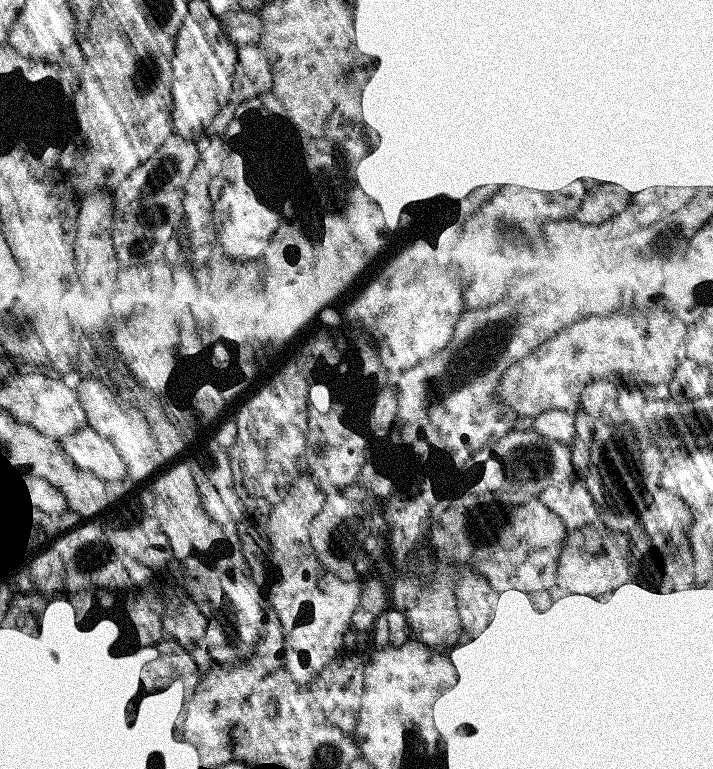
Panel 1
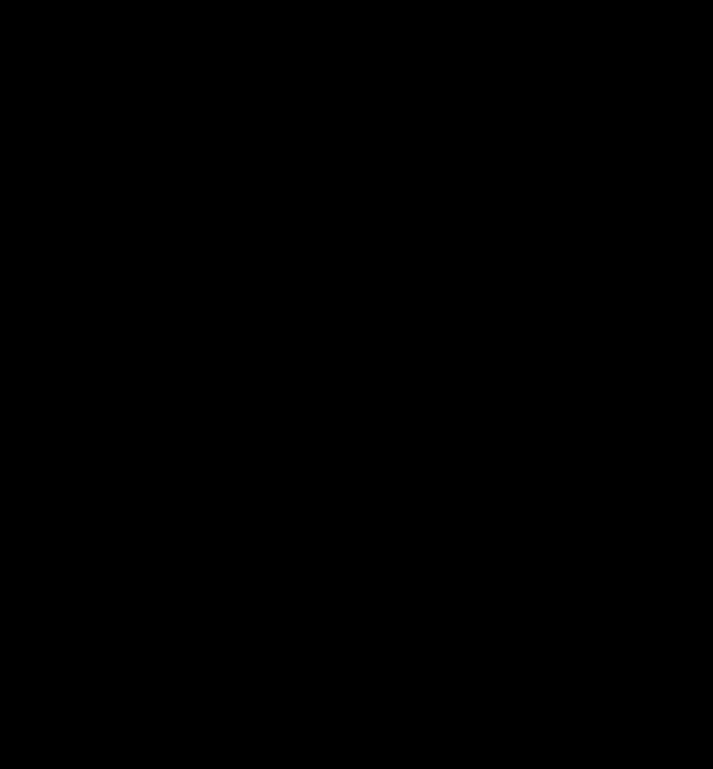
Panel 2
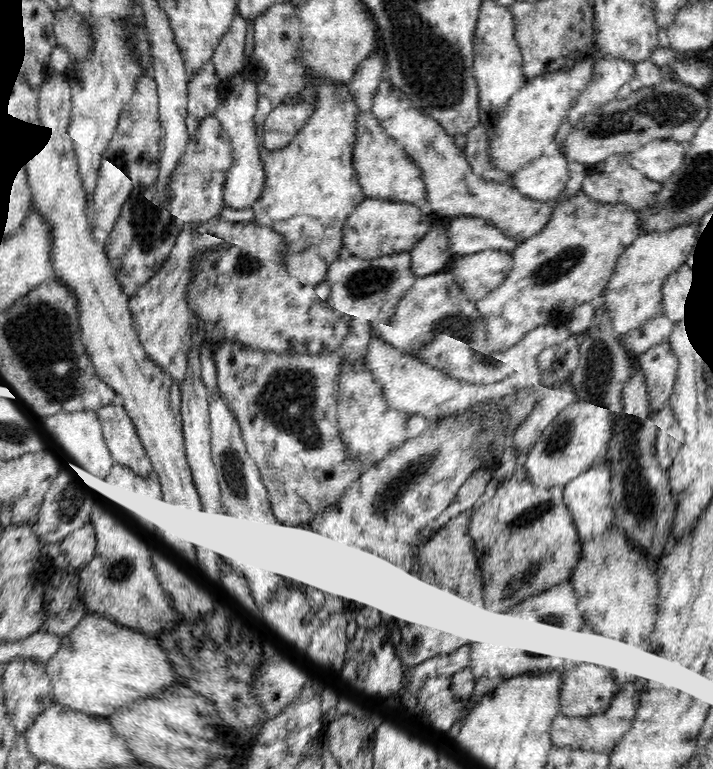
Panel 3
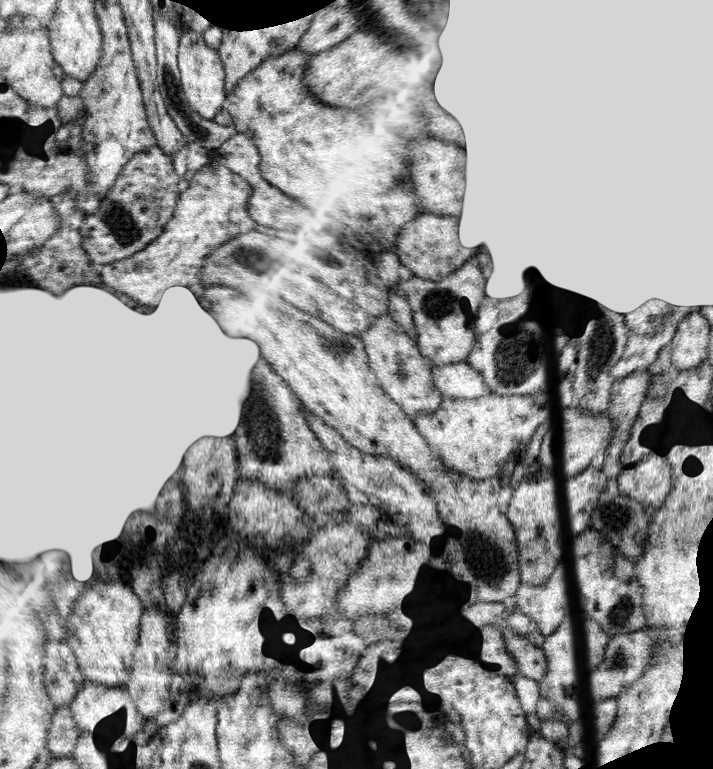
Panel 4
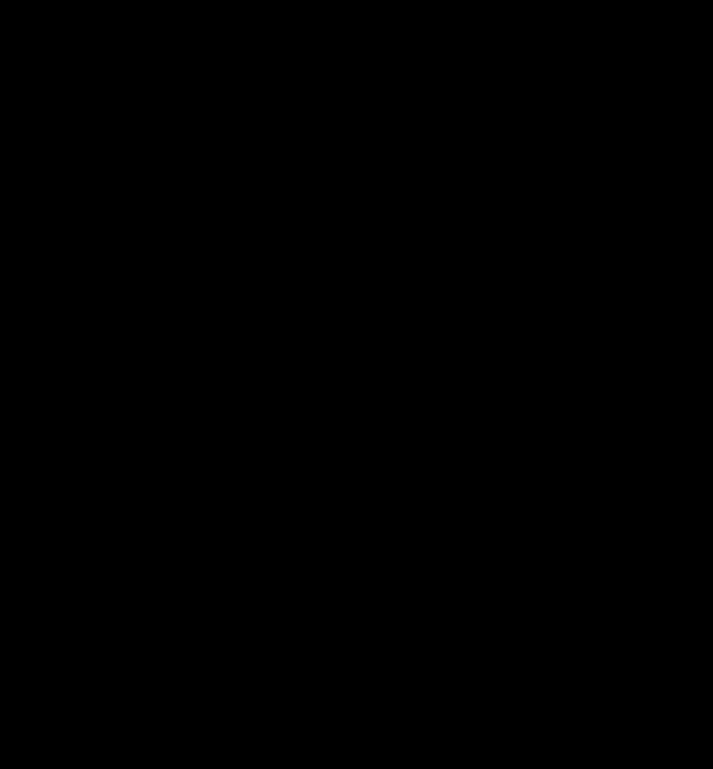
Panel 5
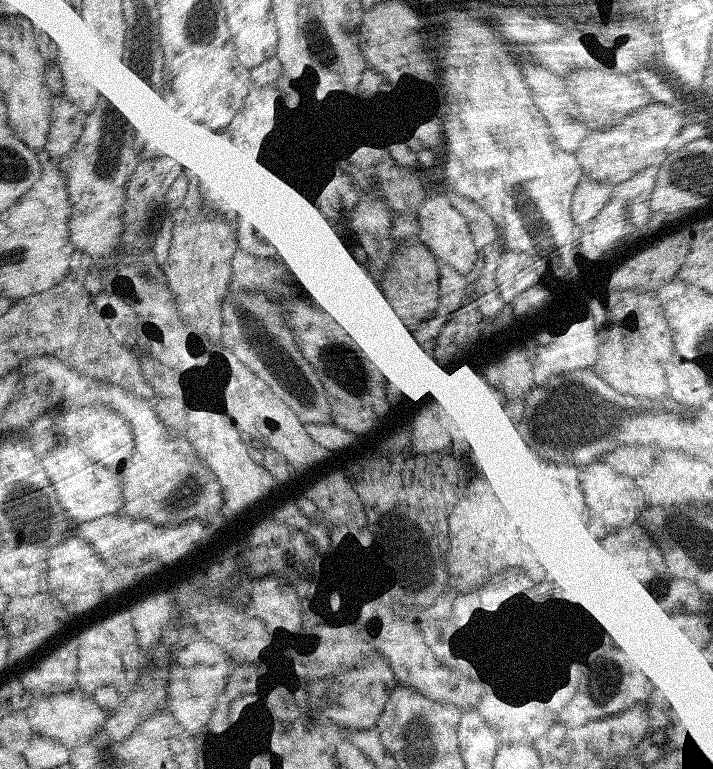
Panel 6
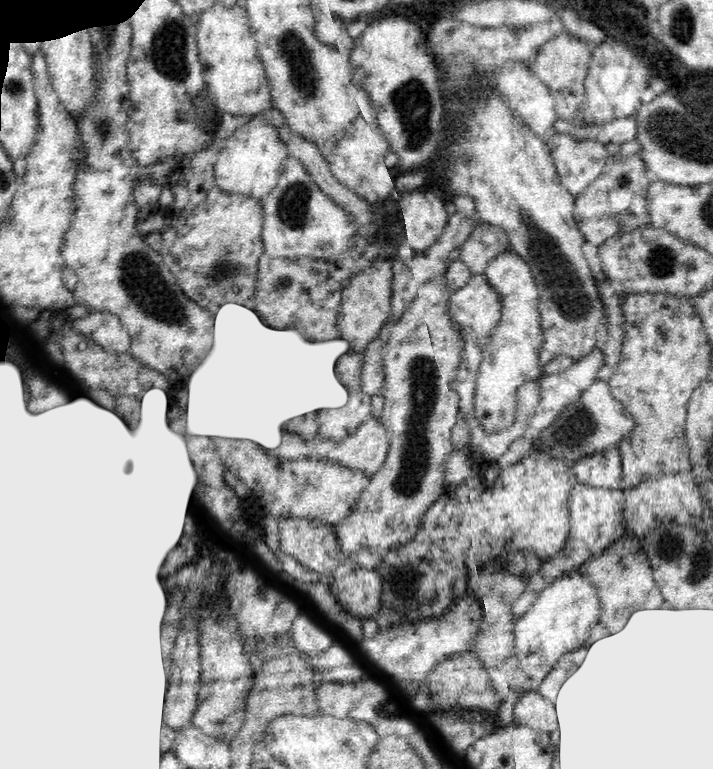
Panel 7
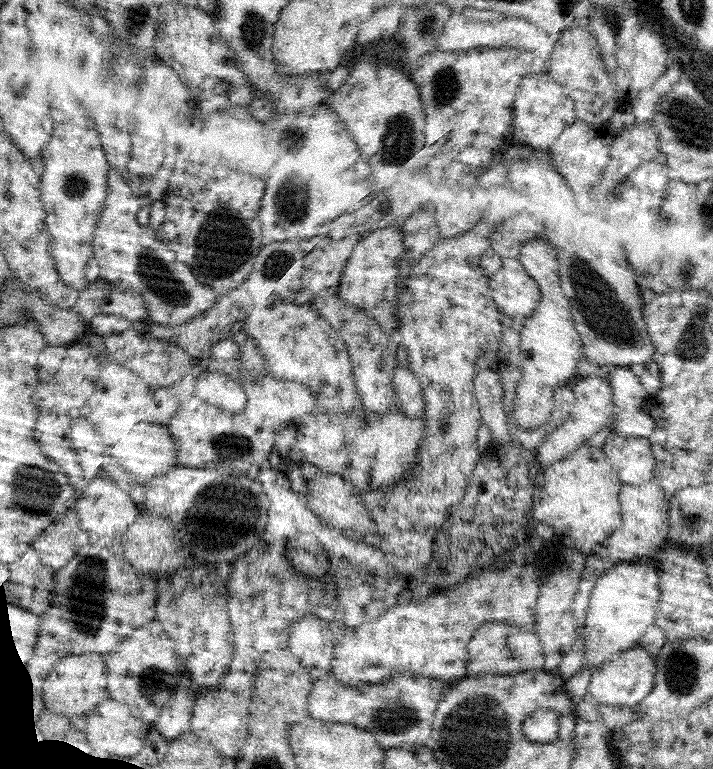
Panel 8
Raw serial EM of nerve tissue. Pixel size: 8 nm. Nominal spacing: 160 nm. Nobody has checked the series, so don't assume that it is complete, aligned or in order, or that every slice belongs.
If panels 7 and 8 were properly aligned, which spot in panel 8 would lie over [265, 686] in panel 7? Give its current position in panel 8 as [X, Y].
[266, 682]

